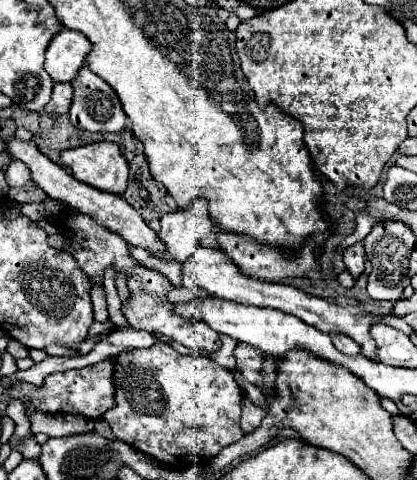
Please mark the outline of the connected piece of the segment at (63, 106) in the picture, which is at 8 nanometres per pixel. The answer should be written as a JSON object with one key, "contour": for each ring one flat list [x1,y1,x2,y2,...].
{"contour":[[54,83,54,89,52,89,52,99,50,103,44,107,46,113,68,113,70,109,70,103,72,103,72,95,74,95,74,89,70,83]]}

